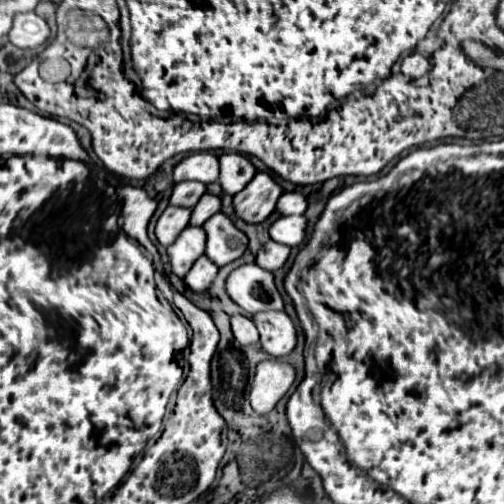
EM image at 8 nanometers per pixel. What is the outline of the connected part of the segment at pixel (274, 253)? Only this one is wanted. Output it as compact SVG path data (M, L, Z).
M269 240L255 256L255 262L265 268L265 270L277 270L285 264L285 260L289 258L289 252L291 248L285 246L285 244L279 244L279 242L273 242Z

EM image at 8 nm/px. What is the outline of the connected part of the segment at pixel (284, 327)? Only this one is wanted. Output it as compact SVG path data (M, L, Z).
M257 312L253 322L259 330L259 346L265 354L279 358L287 356L295 348L295 324L285 312Z

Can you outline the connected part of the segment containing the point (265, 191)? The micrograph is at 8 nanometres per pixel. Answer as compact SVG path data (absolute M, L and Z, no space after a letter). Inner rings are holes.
M257 172L249 186L233 196L233 210L245 222L263 222L275 210L275 202L281 192L281 186L275 184L267 172Z

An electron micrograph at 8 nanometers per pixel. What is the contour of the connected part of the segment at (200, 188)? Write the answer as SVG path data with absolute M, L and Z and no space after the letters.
M177 182L173 186L169 204L193 208L203 194L205 194L205 184L201 184L201 182Z

